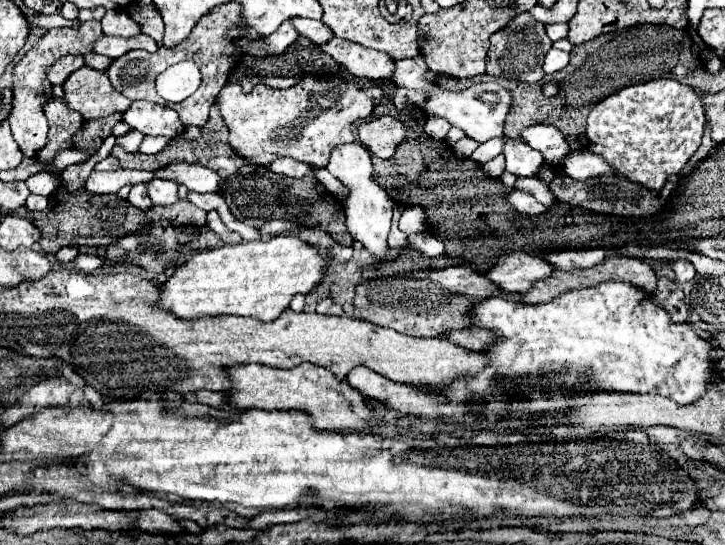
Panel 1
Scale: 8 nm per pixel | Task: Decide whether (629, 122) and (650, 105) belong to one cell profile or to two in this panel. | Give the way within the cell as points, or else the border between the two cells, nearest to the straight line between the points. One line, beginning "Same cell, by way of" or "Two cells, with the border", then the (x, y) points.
Same cell, by way of (639, 111)

